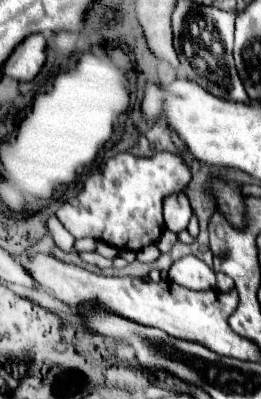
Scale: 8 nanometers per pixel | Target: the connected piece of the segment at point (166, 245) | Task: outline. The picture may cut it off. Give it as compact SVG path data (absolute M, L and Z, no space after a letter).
M166 229L160 236L157 242L157 246L160 252L167 253L172 249L172 247L175 245L177 241L177 234Z

